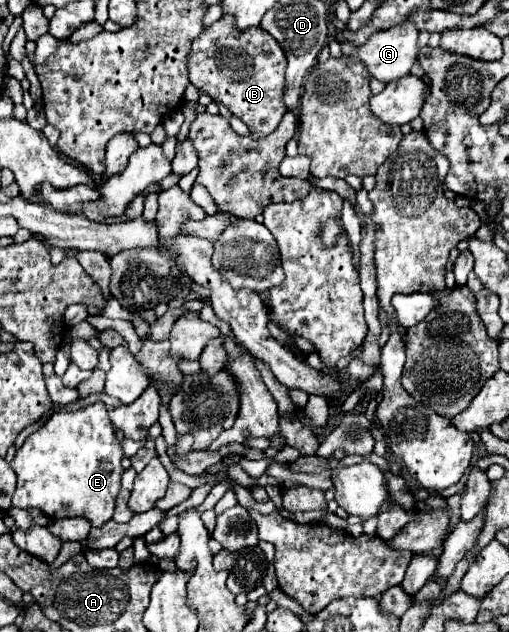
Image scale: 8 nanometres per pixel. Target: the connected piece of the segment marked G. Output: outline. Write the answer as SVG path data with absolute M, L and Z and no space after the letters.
M405 21L391 29L377 31L349 57L365 63L375 79L389 83L409 75L417 57L417 37L419 31L415 25Z

